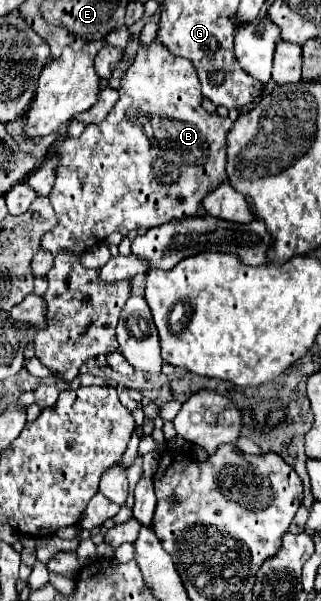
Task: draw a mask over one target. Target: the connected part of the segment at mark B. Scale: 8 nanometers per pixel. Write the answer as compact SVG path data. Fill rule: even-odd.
M159 42L147 50L139 48L135 62L121 80L119 100L107 118L99 124L89 124L77 140L67 138L55 148L59 164L49 202L57 212L59 226L43 234L41 248L55 256L59 252L81 256L87 248L103 242L113 232L127 236L131 230L149 230L177 218L205 216L201 200L225 180L225 136L233 122L203 110L201 100L201 86L189 60L169 54Z

